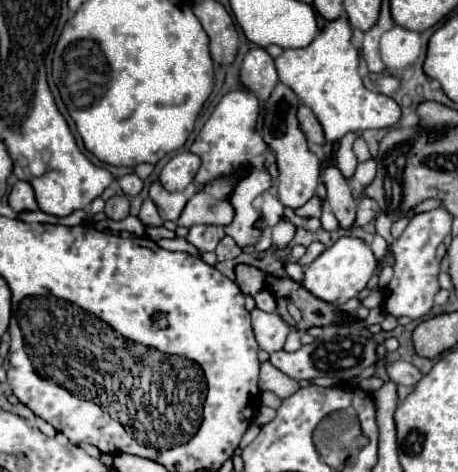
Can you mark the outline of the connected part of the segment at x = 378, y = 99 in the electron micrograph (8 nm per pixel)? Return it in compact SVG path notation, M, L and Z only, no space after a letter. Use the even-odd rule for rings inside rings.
M343 16L339 20L327 22L321 34L301 50L283 50L281 56L275 58L275 68L279 72L279 80L287 84L303 104L307 104L325 132L325 158L331 154L331 142L341 140L351 130L367 130L367 128L389 128L393 126L401 110L393 98L385 94L369 92L359 76L359 50L351 46L351 24Z

